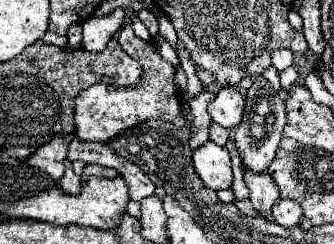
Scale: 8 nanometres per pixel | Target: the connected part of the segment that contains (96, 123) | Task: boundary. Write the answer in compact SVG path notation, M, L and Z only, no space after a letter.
M127 25L119 33L121 49L141 63L143 75L141 85L135 87L115 87L115 85L91 85L79 93L75 99L75 125L77 139L81 141L99 141L109 143L113 137L137 127L147 119L163 119L177 127L185 127L185 119L181 113L181 97L177 87L173 85L175 67L167 63L153 43L139 39L133 33L133 27Z

